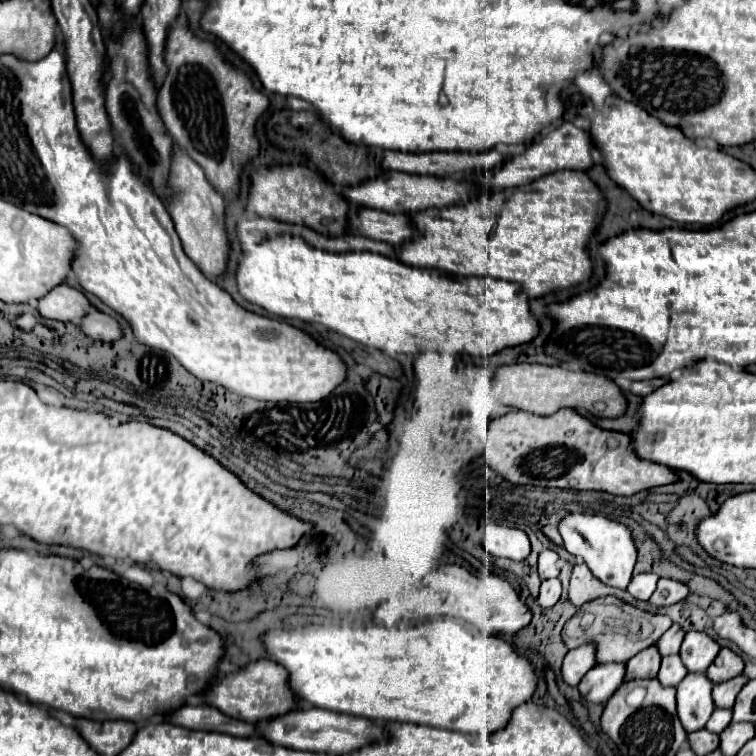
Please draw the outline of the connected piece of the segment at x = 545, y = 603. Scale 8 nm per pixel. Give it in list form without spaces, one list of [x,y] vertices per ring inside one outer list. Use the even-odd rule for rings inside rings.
[[[556,577],[556,579],[546,579],[546,581],[542,581],[542,585],[540,585],[538,603],[540,603],[542,607],[552,607],[552,605],[558,603],[560,593],[562,593],[562,583],[560,583],[560,579],[558,579],[558,577]]]

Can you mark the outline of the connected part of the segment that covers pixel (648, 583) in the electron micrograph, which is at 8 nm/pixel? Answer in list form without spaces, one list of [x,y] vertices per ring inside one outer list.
[[[638,573],[638,575],[632,575],[632,581],[628,585],[628,591],[640,599],[640,601],[646,601],[654,589],[656,589],[656,583],[658,583],[658,575],[656,573]]]

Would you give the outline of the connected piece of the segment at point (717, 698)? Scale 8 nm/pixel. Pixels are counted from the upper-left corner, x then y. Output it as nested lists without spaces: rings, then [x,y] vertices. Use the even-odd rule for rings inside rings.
[[[742,673],[730,681],[724,681],[724,683],[718,683],[714,685],[714,691],[712,691],[712,697],[714,697],[714,703],[716,707],[732,707],[734,701],[736,701],[736,695],[740,693],[740,689],[748,683],[748,677]]]

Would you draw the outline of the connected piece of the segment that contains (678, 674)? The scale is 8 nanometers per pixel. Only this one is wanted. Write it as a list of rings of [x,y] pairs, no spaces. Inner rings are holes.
[[[680,655],[662,657],[662,665],[660,665],[660,673],[658,673],[658,679],[662,685],[676,687],[686,677],[686,673],[688,673],[688,669],[684,667]]]

